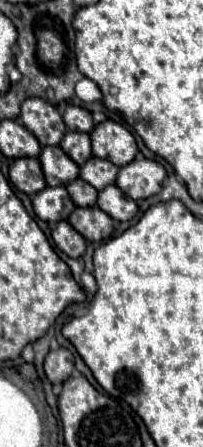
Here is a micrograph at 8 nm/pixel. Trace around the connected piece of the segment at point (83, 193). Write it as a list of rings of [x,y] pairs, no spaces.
[[[75,179],[67,185],[69,195],[73,197],[73,203],[77,207],[93,207],[97,203],[97,189],[83,179]]]

